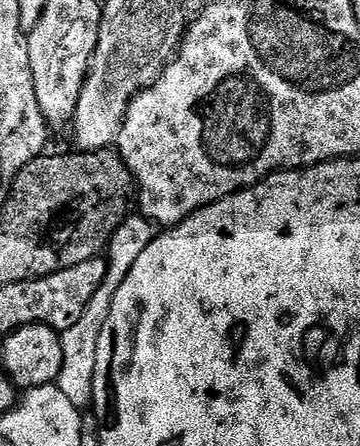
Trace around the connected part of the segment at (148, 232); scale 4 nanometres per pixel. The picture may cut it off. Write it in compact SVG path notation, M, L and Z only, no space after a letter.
M131 213L115 231L115 235L109 240L109 247L106 250L105 258L108 263L107 277L102 286L95 291L94 298L87 303L82 318L73 327L62 332L61 346L63 347L63 367L57 377L56 384L63 395L80 409L88 408L92 404L94 393L94 377L96 356L98 355L99 337L102 335L103 326L107 323L107 316L111 311L111 304L114 303L115 292L119 291L123 280L135 265L136 260L143 251L154 242L161 232L161 227L156 222L147 220L140 213Z

